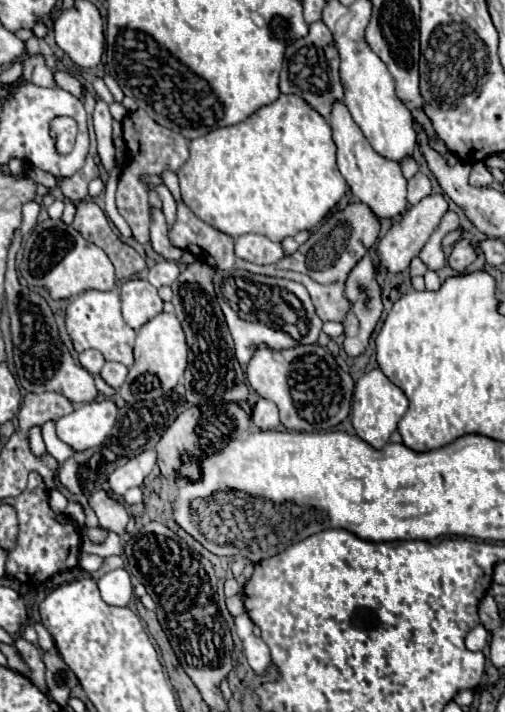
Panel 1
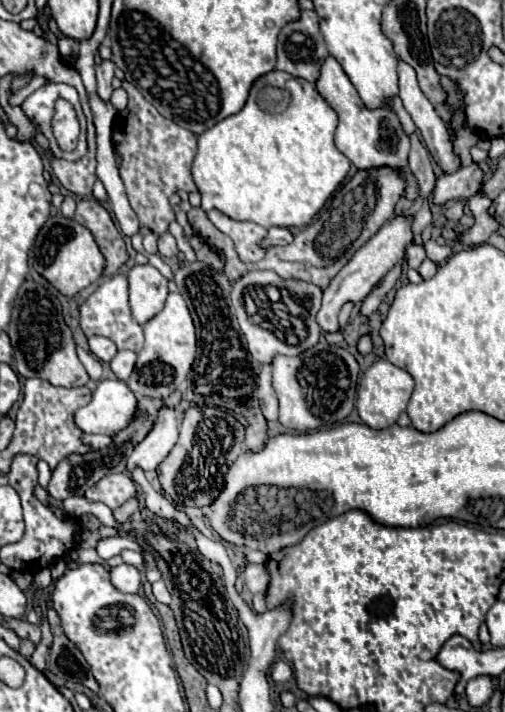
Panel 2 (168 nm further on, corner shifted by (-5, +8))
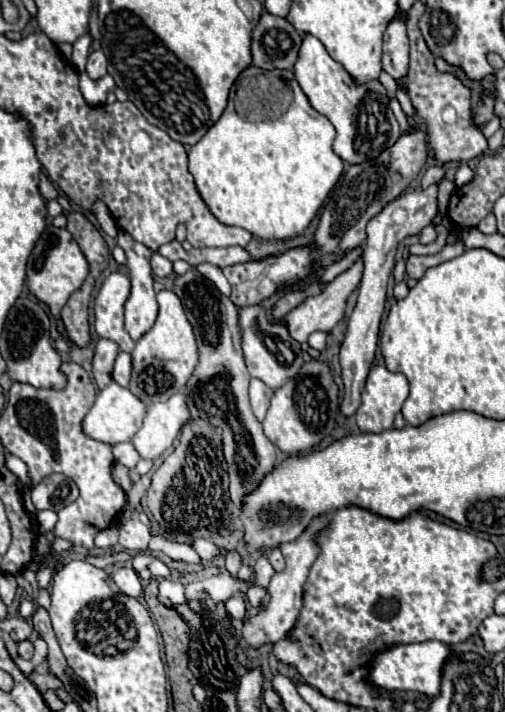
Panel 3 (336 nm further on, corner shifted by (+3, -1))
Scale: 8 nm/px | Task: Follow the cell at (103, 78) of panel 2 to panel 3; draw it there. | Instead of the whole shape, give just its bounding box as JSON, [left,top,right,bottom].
[87,51,107,81]

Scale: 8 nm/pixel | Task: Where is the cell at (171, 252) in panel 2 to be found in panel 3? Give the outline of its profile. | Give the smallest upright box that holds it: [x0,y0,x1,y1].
[151,251,173,277]

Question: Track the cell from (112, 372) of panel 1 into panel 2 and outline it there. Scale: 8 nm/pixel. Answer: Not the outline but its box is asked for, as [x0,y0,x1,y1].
[111,350,137,382]

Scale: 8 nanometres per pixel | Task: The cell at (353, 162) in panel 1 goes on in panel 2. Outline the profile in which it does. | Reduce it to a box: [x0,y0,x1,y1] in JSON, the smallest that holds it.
[315,56,409,170]

